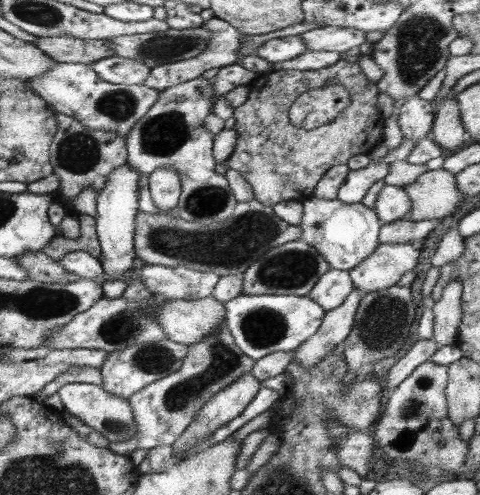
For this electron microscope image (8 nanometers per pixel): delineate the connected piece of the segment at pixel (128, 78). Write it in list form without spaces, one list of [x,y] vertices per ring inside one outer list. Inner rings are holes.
[[[116,56],[92,62],[89,68],[104,82],[111,84],[141,84],[148,77],[149,70],[142,62]]]

